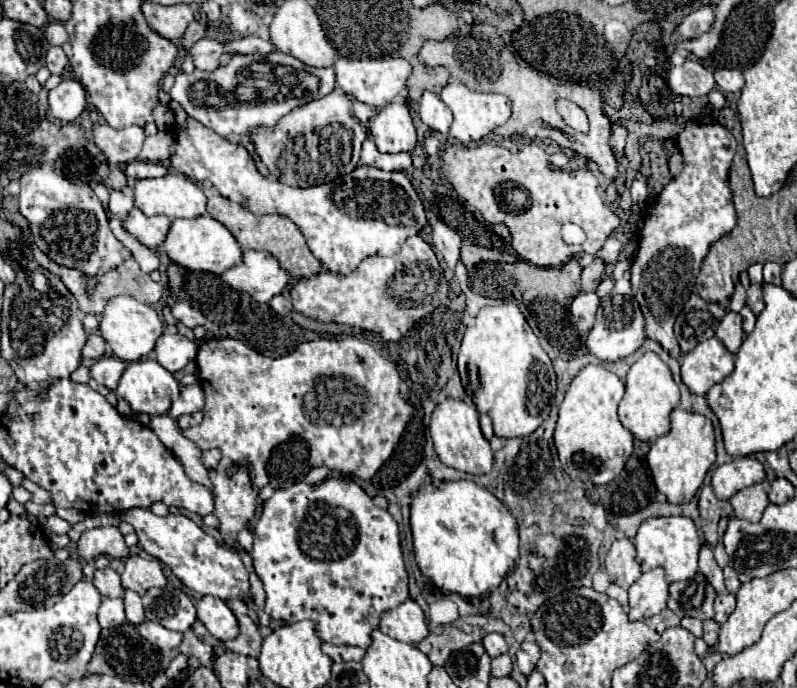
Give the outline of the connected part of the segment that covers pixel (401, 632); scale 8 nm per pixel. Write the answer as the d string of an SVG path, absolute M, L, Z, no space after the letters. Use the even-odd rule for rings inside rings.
M407 599L393 611L383 613L379 631L411 645L421 643L429 635L425 613L413 599Z

